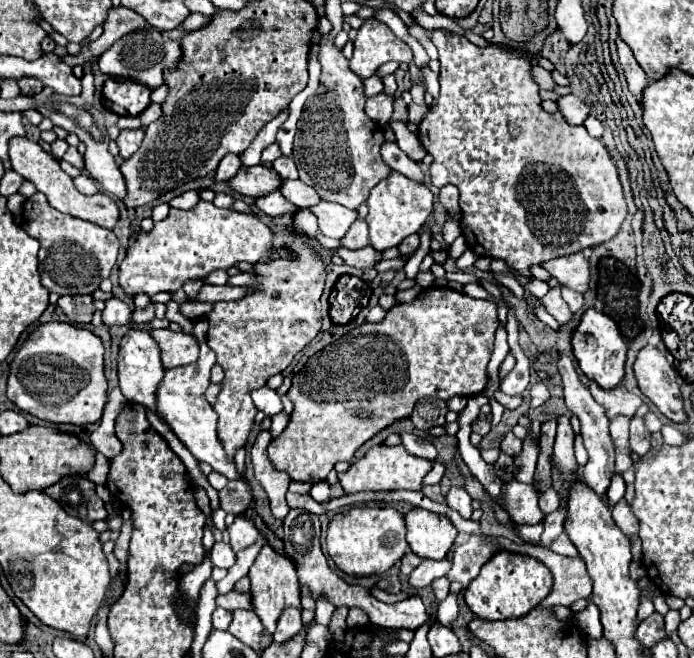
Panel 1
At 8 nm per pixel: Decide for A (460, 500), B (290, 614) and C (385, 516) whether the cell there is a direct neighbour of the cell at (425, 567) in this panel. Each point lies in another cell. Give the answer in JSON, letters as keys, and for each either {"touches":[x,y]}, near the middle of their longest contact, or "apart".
{"A":"apart","B":"apart","C":"apart"}

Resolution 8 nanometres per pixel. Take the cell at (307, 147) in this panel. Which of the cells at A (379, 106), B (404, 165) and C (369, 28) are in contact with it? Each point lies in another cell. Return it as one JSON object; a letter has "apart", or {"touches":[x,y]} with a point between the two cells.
{"A":{"touches":[368,116]},"B":{"touches":[383,159]},"C":{"touches":[353,72]}}

